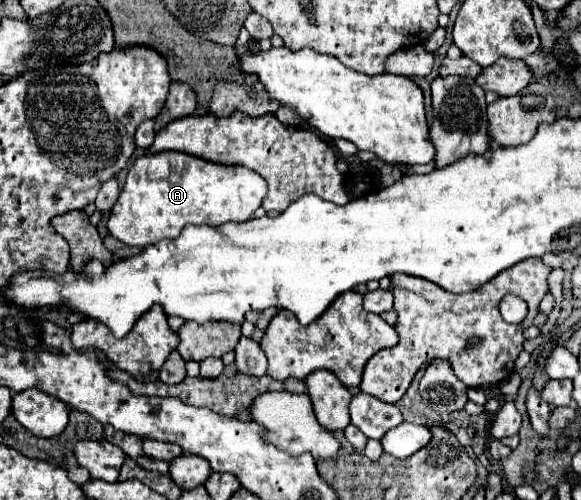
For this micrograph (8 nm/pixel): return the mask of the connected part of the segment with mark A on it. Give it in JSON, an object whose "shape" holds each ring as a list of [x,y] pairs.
{"shape":[[[175,151],[147,153],[143,157],[137,157],[133,167],[129,169],[127,183],[115,207],[111,209],[107,229],[113,237],[117,237],[125,245],[147,247],[161,239],[175,239],[185,225],[223,225],[229,221],[243,223],[251,219],[253,211],[261,205],[265,195],[267,195],[267,181],[259,173],[243,165],[219,165],[189,153],[175,153]]]}

